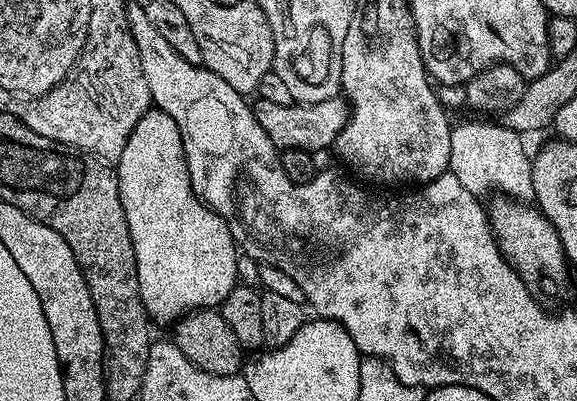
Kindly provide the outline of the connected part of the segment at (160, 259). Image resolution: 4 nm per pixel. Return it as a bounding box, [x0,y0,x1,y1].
[115,109,238,324]

